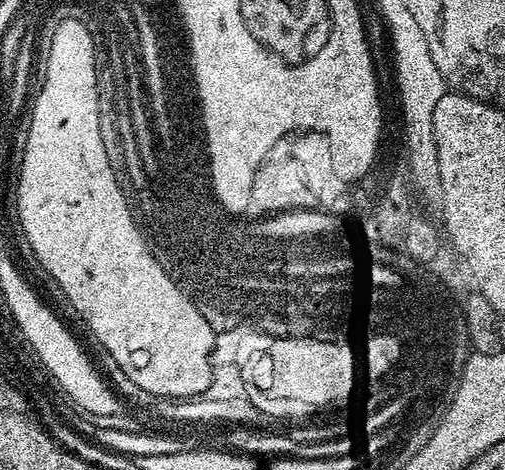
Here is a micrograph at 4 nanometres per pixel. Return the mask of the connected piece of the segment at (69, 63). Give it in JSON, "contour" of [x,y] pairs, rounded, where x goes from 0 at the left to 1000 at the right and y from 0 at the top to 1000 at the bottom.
{"contour":[[[129,40],[113,53],[105,72],[103,100],[97,102],[97,143],[89,151],[89,185],[81,185],[81,202],[73,202],[69,226],[61,232],[63,270],[55,274],[55,296],[48,313],[44,351],[34,360],[34,464],[46,496],[53,502],[51,528],[59,530],[75,570],[103,587],[111,596],[111,609],[121,611],[125,632],[168,679],[168,687],[200,721],[200,730],[212,743],[212,760],[275,826],[311,845],[350,845],[356,849],[380,849],[414,823],[422,800],[422,770],[418,749],[426,743],[430,711],[418,702],[414,687],[398,666],[374,662],[374,651],[358,645],[352,628],[343,628],[343,617],[327,602],[323,581],[311,579],[311,566],[295,560],[289,538],[287,509],[279,491],[265,474],[257,440],[251,436],[248,415],[224,372],[224,355],[216,355],[216,330],[208,330],[208,304],[200,304],[200,270],[192,262],[192,151],[184,134],[184,81],[176,60],[154,40]]]}

